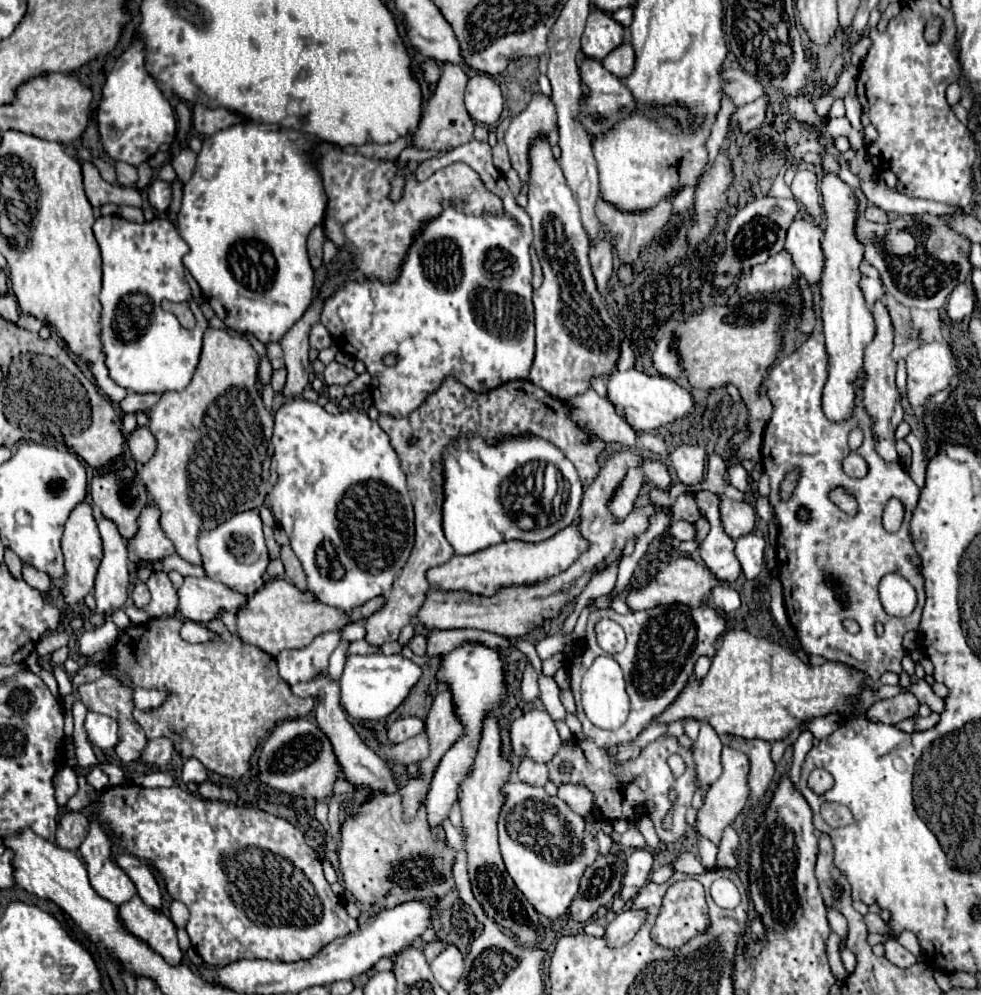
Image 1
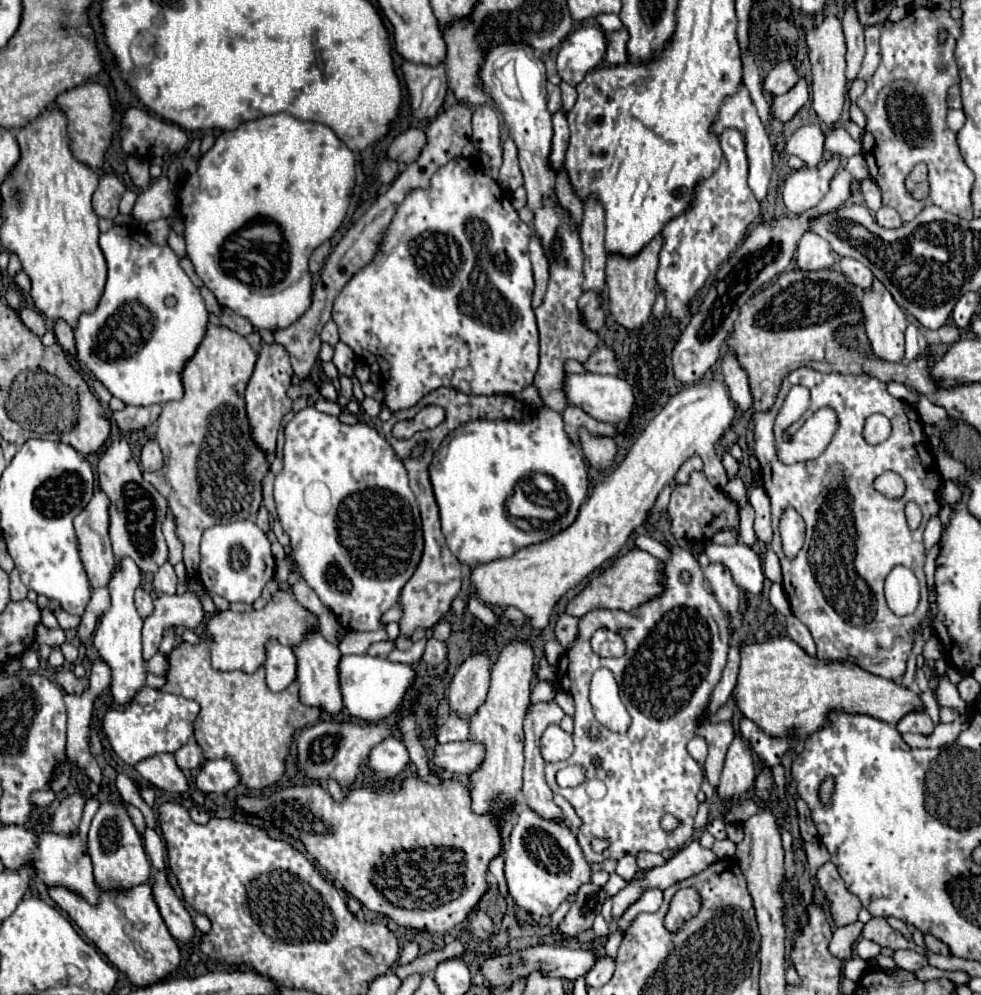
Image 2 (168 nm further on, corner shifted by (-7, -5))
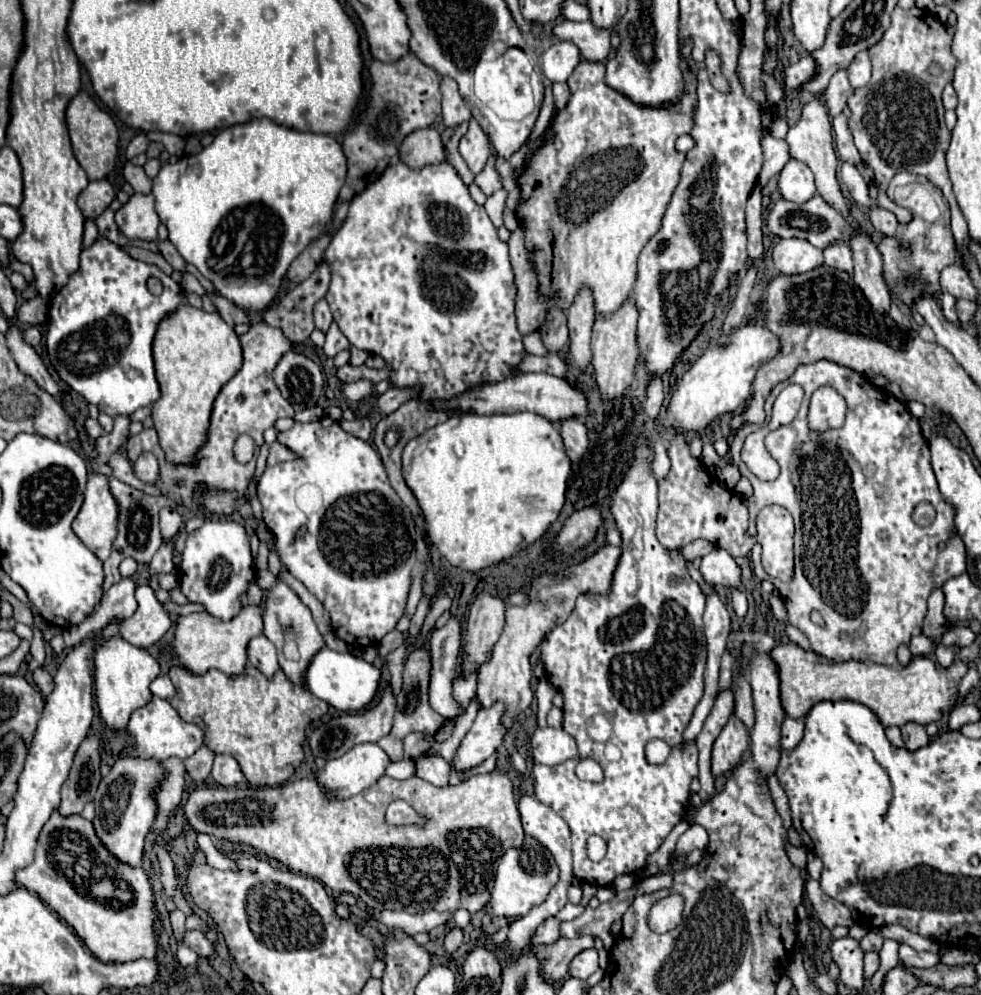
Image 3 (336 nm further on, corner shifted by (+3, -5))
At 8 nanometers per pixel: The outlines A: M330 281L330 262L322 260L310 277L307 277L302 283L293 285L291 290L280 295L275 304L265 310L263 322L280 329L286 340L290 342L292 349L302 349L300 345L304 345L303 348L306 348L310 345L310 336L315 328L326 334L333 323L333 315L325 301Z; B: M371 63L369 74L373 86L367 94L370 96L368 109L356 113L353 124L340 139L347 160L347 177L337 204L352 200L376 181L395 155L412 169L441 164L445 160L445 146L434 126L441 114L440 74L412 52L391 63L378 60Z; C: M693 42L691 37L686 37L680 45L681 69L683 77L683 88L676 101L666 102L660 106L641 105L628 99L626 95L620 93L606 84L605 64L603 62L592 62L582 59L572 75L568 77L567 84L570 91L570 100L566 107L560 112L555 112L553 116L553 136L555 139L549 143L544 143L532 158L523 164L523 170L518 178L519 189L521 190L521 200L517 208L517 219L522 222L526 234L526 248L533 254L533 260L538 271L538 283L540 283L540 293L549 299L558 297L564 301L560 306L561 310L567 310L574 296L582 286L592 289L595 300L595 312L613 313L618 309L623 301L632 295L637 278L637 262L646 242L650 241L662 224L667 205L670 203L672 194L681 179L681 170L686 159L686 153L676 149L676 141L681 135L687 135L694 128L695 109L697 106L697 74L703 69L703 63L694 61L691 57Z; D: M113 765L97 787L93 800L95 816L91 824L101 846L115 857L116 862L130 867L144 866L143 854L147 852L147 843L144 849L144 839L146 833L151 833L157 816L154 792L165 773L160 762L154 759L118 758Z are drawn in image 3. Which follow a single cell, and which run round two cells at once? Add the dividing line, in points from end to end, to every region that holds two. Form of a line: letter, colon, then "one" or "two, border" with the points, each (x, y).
A: two, border (324, 299), (322, 298), (312, 310), (315, 327)
B: two, border (433, 125), (412, 130), (401, 141), (397, 154)
C: one
D: one

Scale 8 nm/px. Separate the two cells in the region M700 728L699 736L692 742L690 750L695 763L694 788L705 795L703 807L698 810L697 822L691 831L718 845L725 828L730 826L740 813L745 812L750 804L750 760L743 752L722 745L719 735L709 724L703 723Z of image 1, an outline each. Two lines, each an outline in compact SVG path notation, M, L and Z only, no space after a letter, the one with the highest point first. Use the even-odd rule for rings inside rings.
M701 724L698 738L692 742L692 751L695 763L694 788L706 793L710 784L721 777L722 740L709 724Z
M724 746L722 748L721 762L721 777L714 781L713 784L710 784L706 790L703 807L698 810L697 822L691 828L691 831L700 834L703 838L716 845L720 843L725 828L730 826L740 813L745 812L747 805L750 804L750 788L748 784L749 757L730 746Z

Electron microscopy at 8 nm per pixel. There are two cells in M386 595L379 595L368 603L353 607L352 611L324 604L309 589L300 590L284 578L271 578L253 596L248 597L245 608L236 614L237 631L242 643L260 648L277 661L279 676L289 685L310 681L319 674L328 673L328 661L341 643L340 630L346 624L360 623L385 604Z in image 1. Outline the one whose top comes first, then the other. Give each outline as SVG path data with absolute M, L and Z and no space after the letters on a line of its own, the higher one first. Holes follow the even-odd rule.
M271 578L253 596L248 597L245 608L236 614L237 631L242 643L260 648L269 656L276 657L285 649L306 648L320 634L343 629L346 624L360 623L373 613L378 612L385 604L386 595L379 595L368 603L353 607L352 611L324 604L309 589L300 590L284 578Z
M340 631L320 634L306 648L285 649L278 652L279 676L289 685L310 681L319 674L328 673L328 661L332 652L341 643Z

